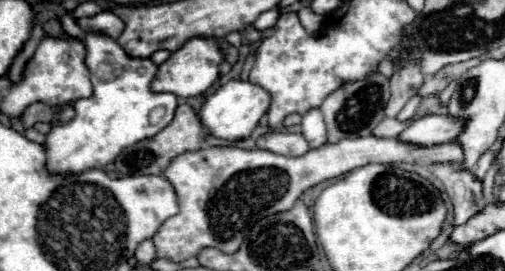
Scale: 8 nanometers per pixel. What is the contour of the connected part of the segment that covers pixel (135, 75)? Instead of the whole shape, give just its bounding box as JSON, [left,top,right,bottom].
[42,32,178,174]

